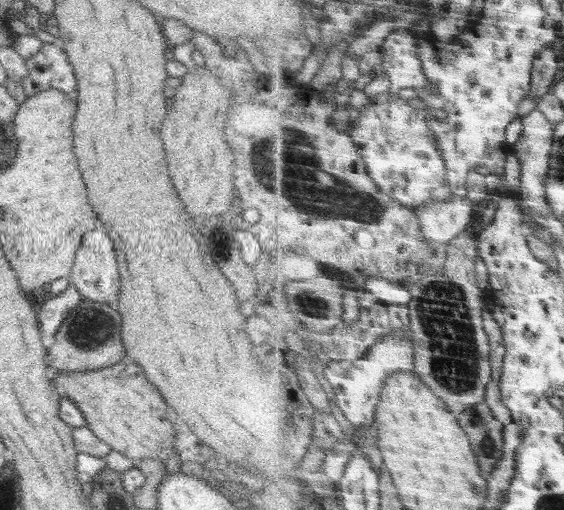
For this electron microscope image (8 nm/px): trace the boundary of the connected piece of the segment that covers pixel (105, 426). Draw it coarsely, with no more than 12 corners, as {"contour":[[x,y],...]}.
{"contour":[[135,362],[52,374],[86,427],[134,461],[175,455]]}

